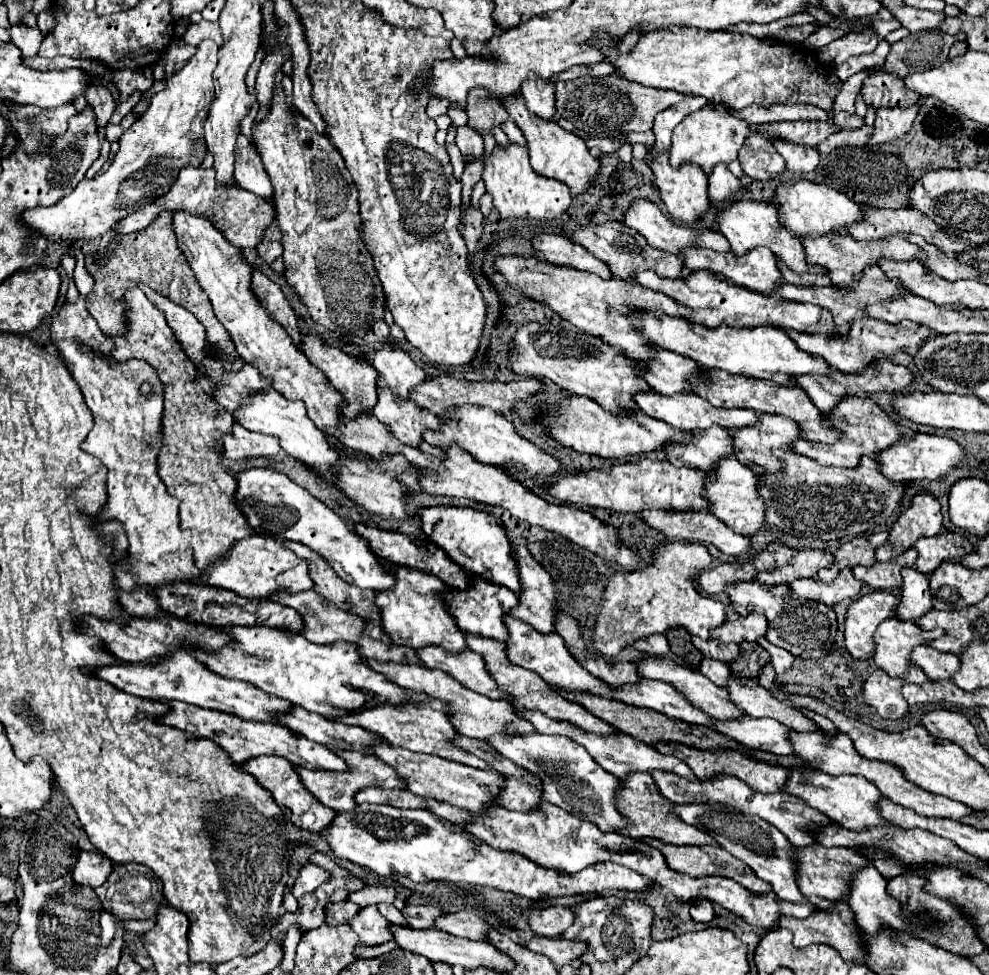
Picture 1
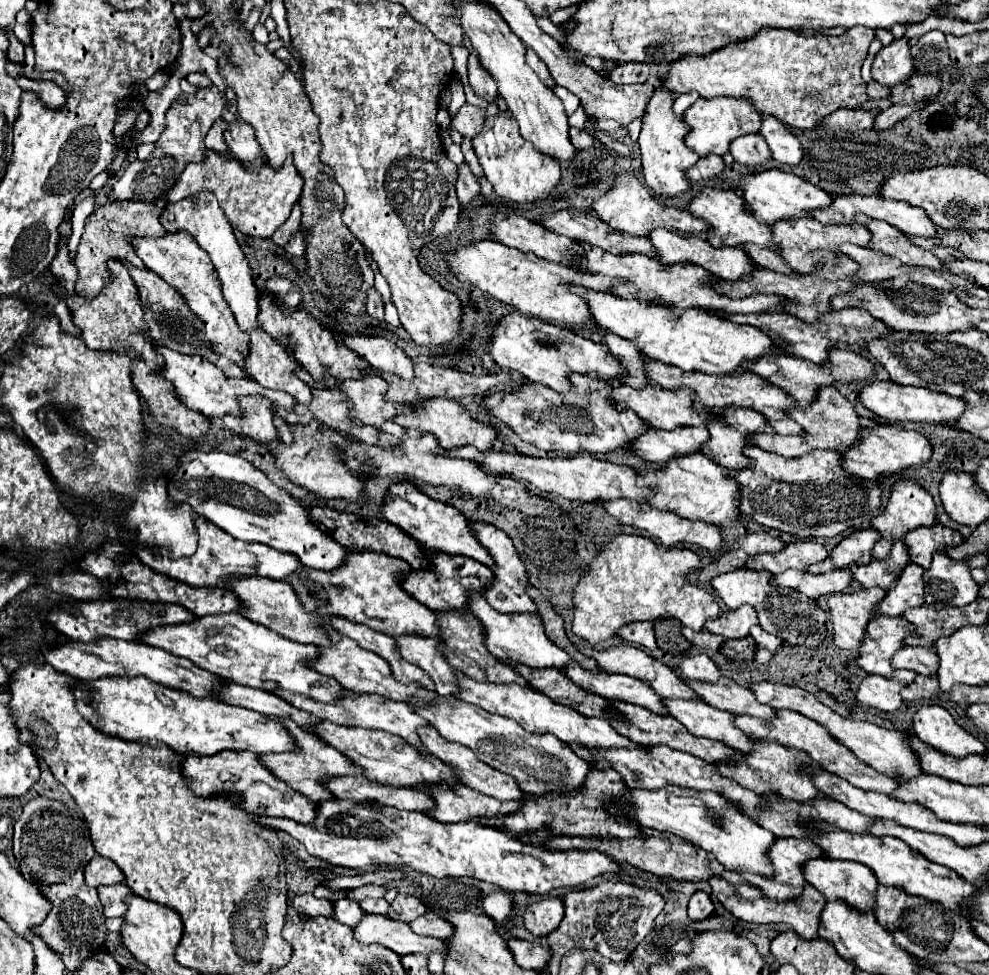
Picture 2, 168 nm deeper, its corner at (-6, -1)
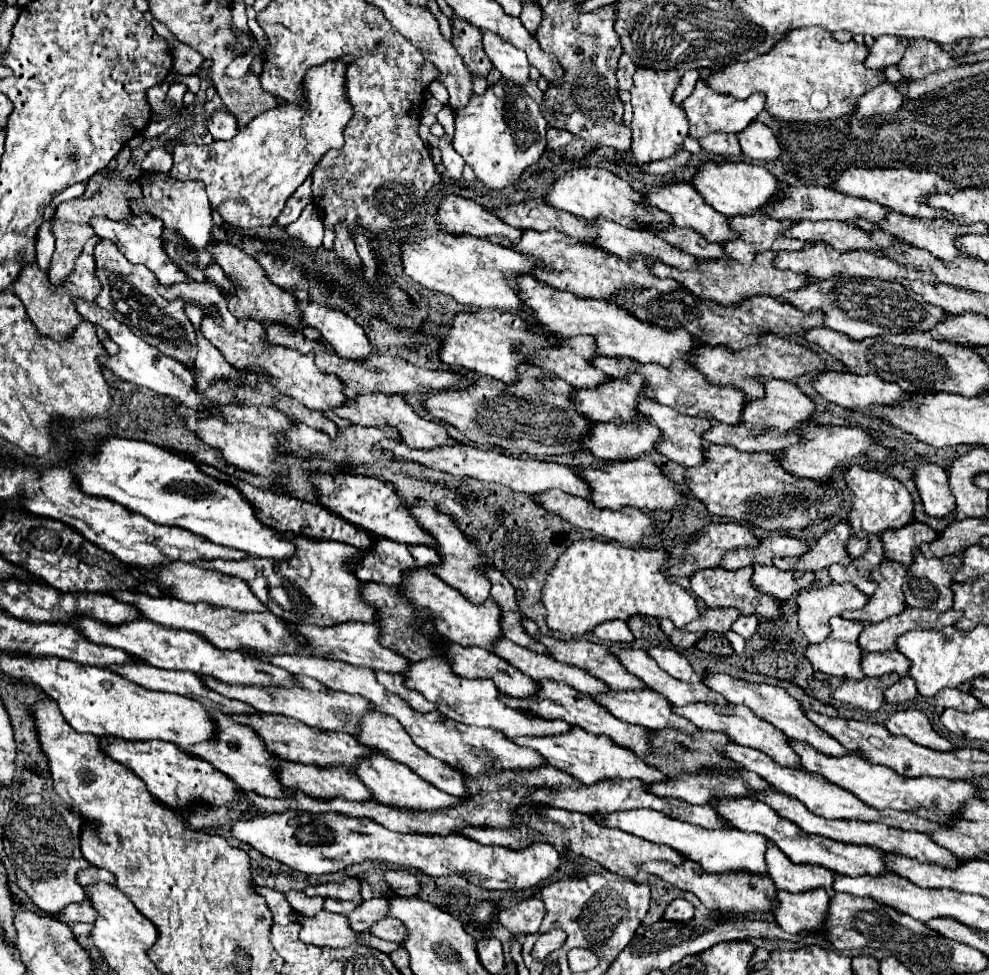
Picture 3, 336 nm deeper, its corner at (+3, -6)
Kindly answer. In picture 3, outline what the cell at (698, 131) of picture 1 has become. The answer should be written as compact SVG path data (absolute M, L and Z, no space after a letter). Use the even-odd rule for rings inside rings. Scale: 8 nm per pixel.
M698 82L694 92L682 102L682 108L690 120L690 136L694 140L700 140L712 132L726 132L726 134L738 134L744 130L750 122L756 120L756 116L764 110L764 96L762 94L752 94L748 100L736 100L732 96L724 96L714 92L712 88L706 86L706 82Z

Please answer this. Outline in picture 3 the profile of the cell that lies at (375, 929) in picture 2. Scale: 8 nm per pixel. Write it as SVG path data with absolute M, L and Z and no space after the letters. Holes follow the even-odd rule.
M322 910L314 918L300 916L302 930L300 940L316 946L332 946L332 948L344 948L344 946L358 946L358 932L348 926L348 918L340 914L332 914Z

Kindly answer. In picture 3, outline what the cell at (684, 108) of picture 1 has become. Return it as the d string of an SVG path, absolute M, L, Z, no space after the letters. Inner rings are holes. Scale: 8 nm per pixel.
M688 70L684 76L682 76L682 80L680 80L680 84L678 84L678 88L674 90L674 104L682 104L684 102L684 98L688 98L688 94L694 90L694 86L696 86L696 82L698 82L698 70Z

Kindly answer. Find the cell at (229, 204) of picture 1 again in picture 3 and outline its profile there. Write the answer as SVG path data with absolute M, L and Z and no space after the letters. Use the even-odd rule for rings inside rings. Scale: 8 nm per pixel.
M348 56L310 68L304 80L304 92L310 108L298 104L284 104L256 116L232 140L218 140L210 146L180 144L174 146L172 178L202 180L208 190L212 208L236 228L272 226L276 216L284 210L286 200L308 178L318 160L330 150L340 148L344 126L352 118L352 106L346 100L344 72ZM182 170L190 170L186 176Z

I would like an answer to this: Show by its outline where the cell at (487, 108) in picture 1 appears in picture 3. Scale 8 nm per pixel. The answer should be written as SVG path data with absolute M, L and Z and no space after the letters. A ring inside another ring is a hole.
M454 16L452 20L452 32L454 32L452 44L456 46L456 52L462 56L470 74L474 78L486 78L492 70L492 62L484 54L482 32L458 16Z

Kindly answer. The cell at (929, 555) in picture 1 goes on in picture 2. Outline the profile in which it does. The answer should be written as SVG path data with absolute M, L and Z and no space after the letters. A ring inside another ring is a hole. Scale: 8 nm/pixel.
M935 523L933 527L917 527L911 529L901 537L901 541L909 549L909 559L923 569L929 569L931 557L937 551L943 551L945 547L955 547L963 541L959 531L953 531L949 527L943 527L941 523Z

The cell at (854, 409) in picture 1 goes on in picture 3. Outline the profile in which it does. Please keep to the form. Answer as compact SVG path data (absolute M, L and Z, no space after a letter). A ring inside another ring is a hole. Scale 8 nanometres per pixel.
M764 380L766 396L762 400L750 400L744 408L742 422L738 426L714 424L704 438L712 444L732 446L740 452L784 452L788 446L800 442L800 428L810 424L810 416L814 416L816 404L794 384L786 380Z

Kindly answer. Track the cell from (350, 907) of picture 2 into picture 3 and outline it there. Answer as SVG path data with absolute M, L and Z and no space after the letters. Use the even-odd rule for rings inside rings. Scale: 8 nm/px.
M290 890L290 892L286 892L286 898L292 904L292 908L302 912L302 914L318 914L324 908L324 898L320 898L320 896L310 898L304 892Z

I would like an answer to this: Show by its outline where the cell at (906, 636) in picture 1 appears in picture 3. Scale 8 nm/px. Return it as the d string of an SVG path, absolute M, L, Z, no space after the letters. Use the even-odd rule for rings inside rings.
M842 616L830 620L832 632L826 642L810 644L806 650L806 658L812 662L814 670L820 670L828 676L838 676L846 680L860 680L864 672L860 672L860 644L856 642L862 622L852 622Z

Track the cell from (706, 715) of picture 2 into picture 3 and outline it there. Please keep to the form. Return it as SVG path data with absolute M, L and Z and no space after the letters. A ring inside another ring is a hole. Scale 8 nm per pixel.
M612 690L596 696L594 700L616 718L630 724L640 724L652 730L668 730L668 726L676 726L676 730L684 730L684 734L698 732L698 726L692 726L692 722L688 722L684 716L678 716L654 690Z

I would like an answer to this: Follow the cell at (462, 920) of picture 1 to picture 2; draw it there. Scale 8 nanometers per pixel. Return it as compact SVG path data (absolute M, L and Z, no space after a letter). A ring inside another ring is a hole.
M425 913L417 917L415 921L409 923L409 927L419 935L427 935L435 939L445 939L449 937L449 933L453 933L453 929L449 929L449 923L441 921L441 917L435 917L435 913Z

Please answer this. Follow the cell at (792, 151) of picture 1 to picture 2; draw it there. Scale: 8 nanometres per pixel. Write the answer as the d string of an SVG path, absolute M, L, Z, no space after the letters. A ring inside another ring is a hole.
M767 117L759 129L759 135L765 139L765 143L769 145L771 157L783 165L797 165L803 157L803 147L799 143L799 139L795 135L789 133L789 129L773 119Z

